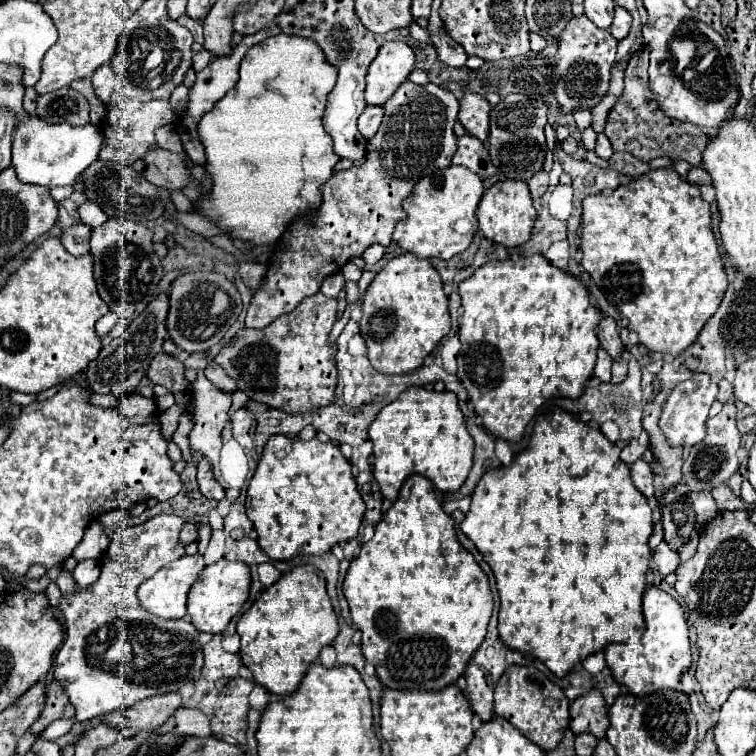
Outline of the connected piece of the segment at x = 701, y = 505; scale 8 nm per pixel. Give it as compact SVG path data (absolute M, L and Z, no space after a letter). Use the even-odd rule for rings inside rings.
M697 492L697 494L691 494L691 500L693 500L693 508L695 508L695 514L697 514L697 524L699 526L707 526L715 514L719 512L717 510L717 504L711 496L711 492Z

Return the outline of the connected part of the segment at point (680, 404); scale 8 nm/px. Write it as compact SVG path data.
M701 372L693 374L685 382L679 382L671 390L667 402L663 404L663 412L661 412L661 418L659 418L659 428L661 428L663 436L667 438L669 446L691 448L699 440L703 440L703 436L707 432L705 420L707 420L709 408L715 402L715 398L717 398L717 384L709 378L709 374L701 374Z

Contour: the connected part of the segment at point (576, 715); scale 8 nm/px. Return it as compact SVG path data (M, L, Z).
M597 688L571 702L569 728L575 734L593 734L595 738L605 738L607 732L607 704Z

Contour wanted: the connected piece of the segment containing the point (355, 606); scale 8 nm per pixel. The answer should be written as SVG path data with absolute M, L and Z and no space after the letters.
M411 474L403 482L397 500L387 510L387 514L383 514L383 520L375 526L375 536L367 544L363 544L359 556L353 558L353 562L347 570L345 582L343 582L343 594L349 602L353 624L363 634L361 646L363 646L363 654L365 654L367 662L371 662L375 666L375 674L385 688L397 688L397 690L441 690L441 688L457 682L457 678L465 672L467 660L471 660L473 652L483 642L485 632L487 632L487 624L489 624L489 618L491 618L491 610L493 610L493 600L491 600L491 588L489 588L487 574L479 568L473 554L459 544L457 534L455 534L453 518L447 512L443 512L443 506L439 502L437 494L435 494L435 488L433 488L431 480L427 480L421 474Z

